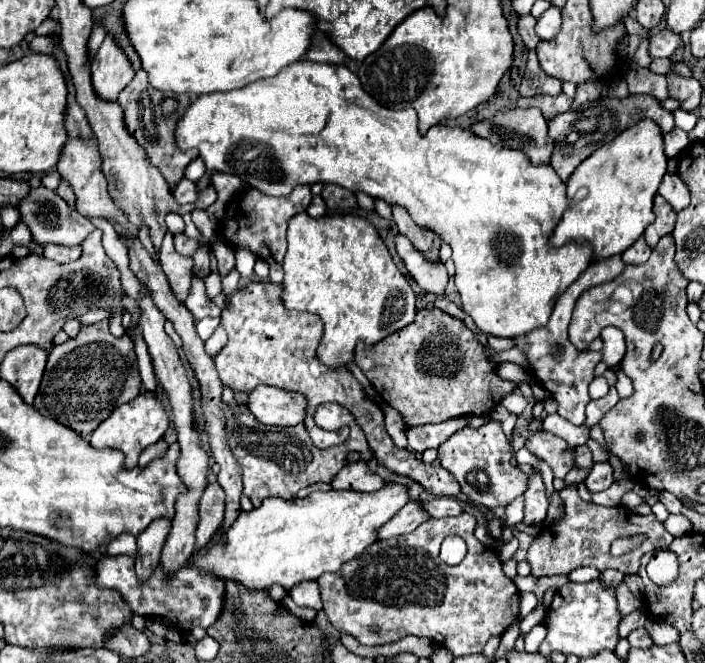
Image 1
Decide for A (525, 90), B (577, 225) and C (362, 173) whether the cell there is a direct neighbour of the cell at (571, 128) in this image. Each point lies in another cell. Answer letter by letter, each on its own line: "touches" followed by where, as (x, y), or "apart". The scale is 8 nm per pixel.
A: apart
B: touches (614, 138)
C: touches (556, 173)

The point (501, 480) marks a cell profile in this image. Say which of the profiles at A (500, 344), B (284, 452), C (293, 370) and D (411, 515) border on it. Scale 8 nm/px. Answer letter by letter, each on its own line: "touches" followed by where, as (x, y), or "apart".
A: apart
B: apart
C: touches (455, 479)
D: apart

